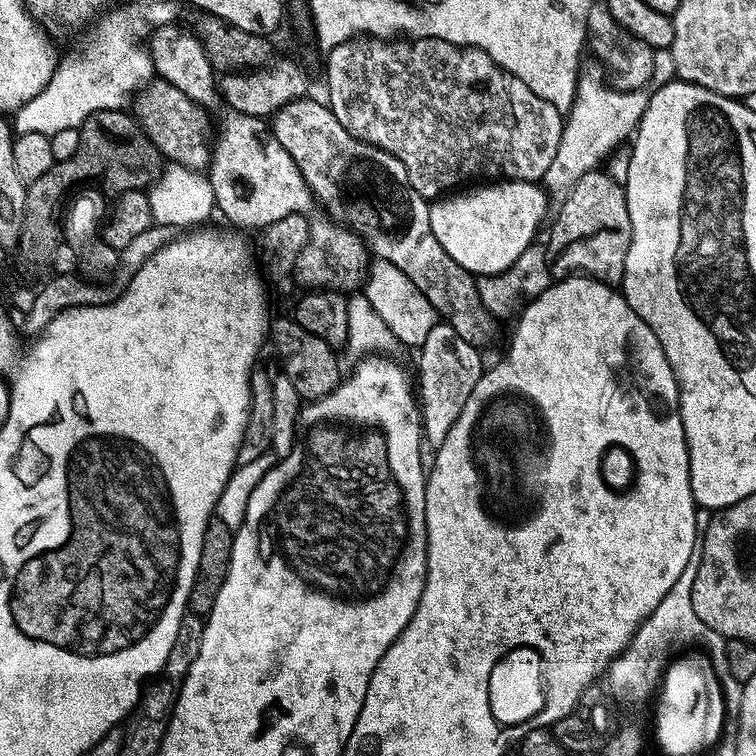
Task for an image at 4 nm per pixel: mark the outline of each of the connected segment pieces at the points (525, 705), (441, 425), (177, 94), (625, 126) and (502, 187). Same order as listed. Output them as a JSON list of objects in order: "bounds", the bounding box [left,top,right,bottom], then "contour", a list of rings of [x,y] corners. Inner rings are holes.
[{"bounds":[485,647,547,739],"contour":[[[516,647],[511,653],[496,656],[489,671],[489,678],[485,681],[485,691],[487,701],[490,702],[489,711],[493,715],[493,724],[499,729],[500,737],[507,739],[508,731],[515,724],[527,725],[535,721],[536,715],[544,706],[546,693],[545,681],[540,681],[540,670],[542,672],[542,669],[547,668],[547,656],[542,656],[540,652],[534,652],[531,648]]]},{"bounds":[418,323,481,446],"contour":[[[433,323],[424,340],[418,344],[420,350],[420,388],[418,384],[418,407],[422,421],[422,436],[432,446],[438,446],[450,432],[450,426],[458,420],[462,406],[466,406],[466,398],[470,398],[470,390],[480,381],[481,349],[477,345],[466,342],[448,324]]]},{"bounds":[132,78,210,170],"contour":[[[156,78],[147,86],[141,87],[135,96],[136,105],[133,106],[132,112],[144,131],[143,139],[149,145],[152,143],[165,156],[165,161],[193,170],[205,169],[210,160],[208,141],[206,142],[208,118],[203,110],[187,97],[188,94],[173,86],[171,80]]]},{"bounds":[545,57,649,184],"contour":[[[589,57],[581,63],[577,73],[574,100],[567,111],[554,158],[545,172],[546,180],[564,180],[566,184],[571,184],[582,174],[593,171],[603,156],[618,142],[635,133],[648,105],[649,91],[644,88],[615,89],[606,83],[605,78],[603,65],[595,57]]]},{"bounds":[428,179,546,276],"contour":[[[497,179],[495,182],[484,182],[481,188],[472,188],[469,192],[453,191],[433,199],[428,206],[430,230],[438,238],[438,246],[458,262],[468,272],[491,276],[507,269],[519,255],[527,249],[536,236],[536,226],[544,214],[546,200],[537,183],[530,180]]]}]

